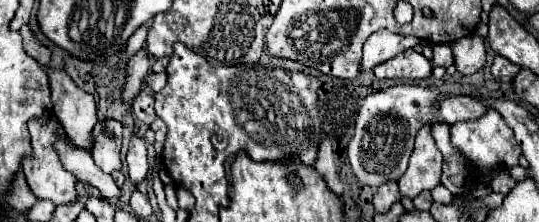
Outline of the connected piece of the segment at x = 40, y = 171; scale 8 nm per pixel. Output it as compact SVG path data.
M50 110L50 112L44 112L42 116L38 118L32 118L28 122L28 132L30 132L30 146L32 146L32 154L24 156L22 158L22 172L28 180L28 186L32 190L32 194L40 200L52 200L56 206L60 204L70 204L76 200L76 176L70 174L68 170L64 170L60 158L58 158L58 152L54 148L56 140L60 136L64 136L64 130L62 130L62 124L60 120L56 118L56 114Z

